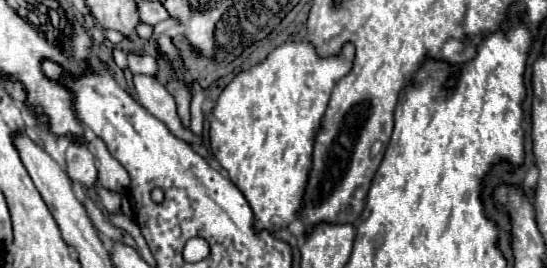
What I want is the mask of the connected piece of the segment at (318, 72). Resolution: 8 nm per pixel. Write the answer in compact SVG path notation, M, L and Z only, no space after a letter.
M307 41L283 43L271 51L263 63L239 73L219 95L209 117L211 153L251 205L255 217L253 227L257 231L267 229L273 233L297 217L295 211L299 211L299 199L303 199L303 183L307 183L307 171L311 169L311 139L315 139L315 127L319 127L325 115L335 83L349 73L351 61L351 45L345 45L337 57L319 59Z

